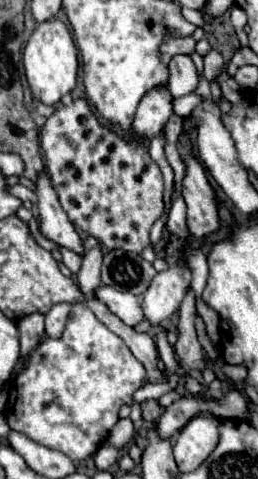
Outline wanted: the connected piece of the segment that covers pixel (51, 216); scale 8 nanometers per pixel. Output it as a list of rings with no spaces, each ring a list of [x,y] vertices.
[[[43,171],[39,175],[39,179],[35,181],[35,185],[37,185],[37,197],[39,197],[37,213],[41,217],[43,237],[59,243],[65,249],[75,251],[77,255],[83,255],[85,253],[83,241],[81,241],[75,225],[69,221],[67,213],[59,205],[59,199],[57,199],[57,195],[53,191],[49,175]]]

